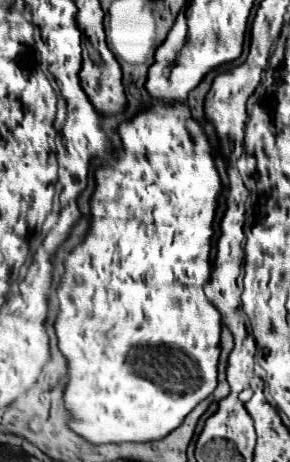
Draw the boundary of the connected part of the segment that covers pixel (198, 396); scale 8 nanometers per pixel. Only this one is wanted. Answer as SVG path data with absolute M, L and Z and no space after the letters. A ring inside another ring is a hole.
M153 100L153 104L145 110L141 110L133 120L121 122L117 128L123 144L123 154L113 167L99 167L95 173L95 192L89 200L89 232L85 236L85 242L77 244L67 260L65 260L65 272L61 276L57 296L59 296L59 312L54 323L59 350L67 360L67 384L63 390L63 402L65 410L71 414L69 428L85 438L91 444L121 444L121 442L155 442L165 438L169 432L173 432L185 416L201 402L205 400L217 386L217 364L221 354L221 316L219 310L207 300L203 288L211 278L211 238L213 238L213 218L219 204L221 194L221 178L213 162L213 150L207 140L205 130L199 122L193 120L191 110L185 102L163 102ZM119 214L125 214L125 220L119 220Z

